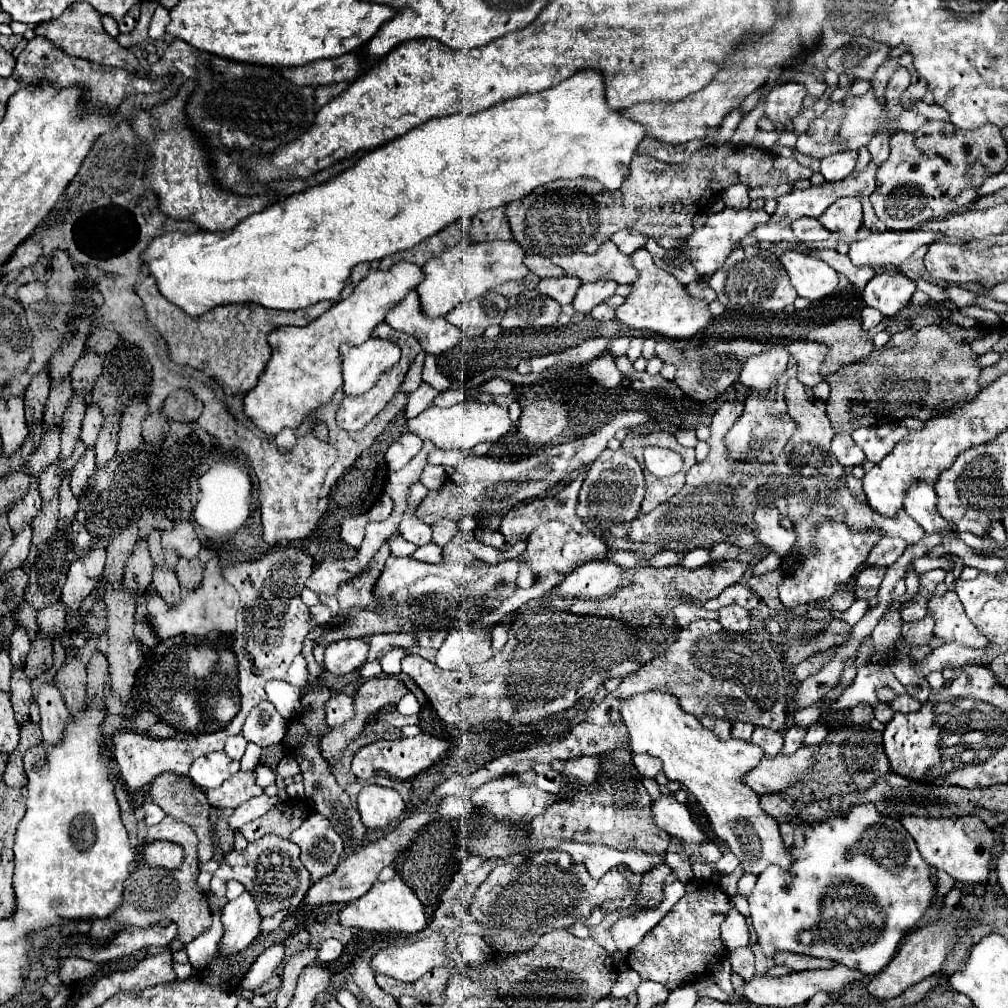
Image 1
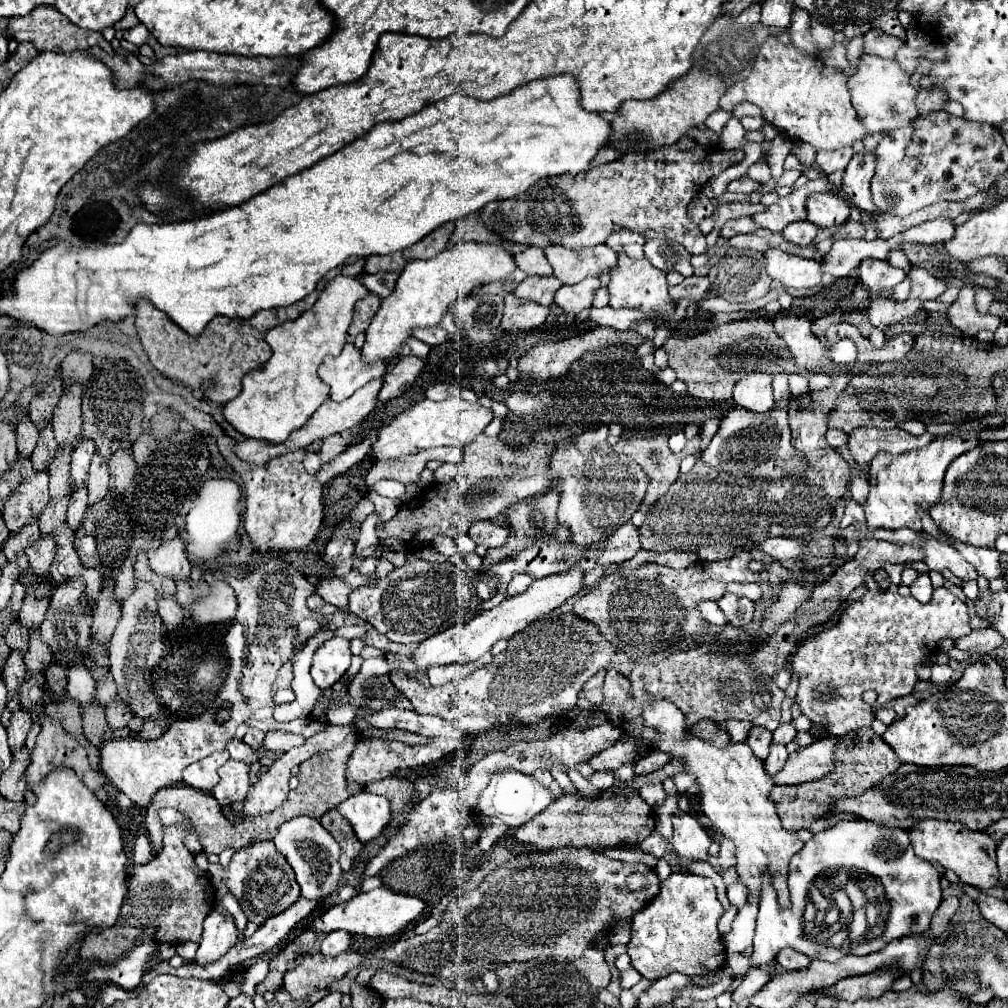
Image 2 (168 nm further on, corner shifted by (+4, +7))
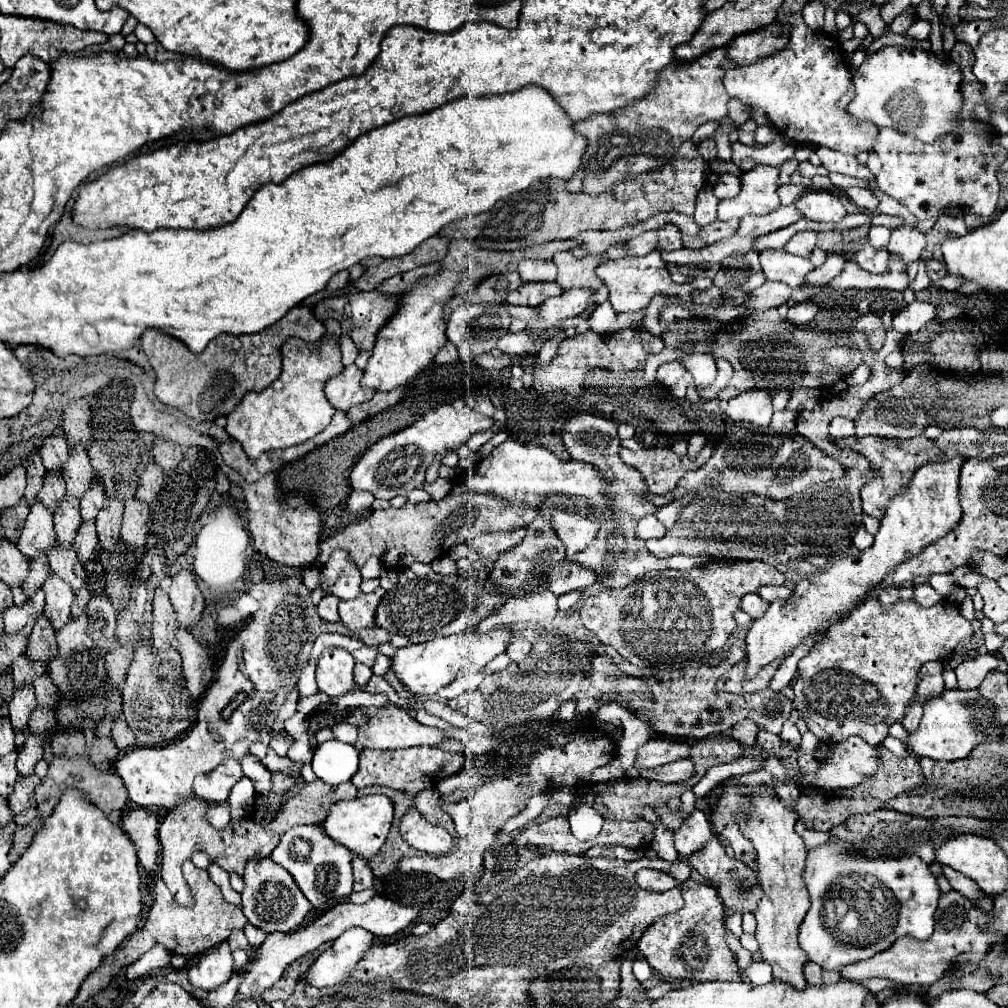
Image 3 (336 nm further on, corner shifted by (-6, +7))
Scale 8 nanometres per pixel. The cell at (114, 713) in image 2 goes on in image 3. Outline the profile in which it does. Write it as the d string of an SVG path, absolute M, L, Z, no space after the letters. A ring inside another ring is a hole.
M116 720L114 722L114 728L112 728L112 738L114 738L114 744L118 750L128 750L136 744L134 740L134 734L130 732L130 728L126 726L124 720Z

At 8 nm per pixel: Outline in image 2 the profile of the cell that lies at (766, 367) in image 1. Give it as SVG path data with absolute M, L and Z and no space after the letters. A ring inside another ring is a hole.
M746 372L734 386L734 404L744 406L752 412L766 412L774 406L772 374L768 372Z

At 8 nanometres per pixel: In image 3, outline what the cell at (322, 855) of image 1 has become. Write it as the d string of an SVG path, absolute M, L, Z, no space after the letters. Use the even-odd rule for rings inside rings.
M320 826L290 828L274 848L272 860L290 872L290 876L294 878L302 894L314 904L314 908L336 898L346 898L352 892L352 854L342 844L326 838Z

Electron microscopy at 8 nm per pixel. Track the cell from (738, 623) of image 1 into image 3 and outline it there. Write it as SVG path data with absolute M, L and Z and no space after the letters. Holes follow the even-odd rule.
M748 594L748 596L742 598L742 606L740 608L744 612L748 612L752 618L760 618L768 610L768 606L770 606L770 602L760 598L758 594Z

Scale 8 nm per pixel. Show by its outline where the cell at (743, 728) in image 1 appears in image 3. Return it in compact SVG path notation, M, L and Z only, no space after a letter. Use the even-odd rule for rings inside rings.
M742 720L738 724L732 726L732 738L744 746L754 746L756 744L756 732L758 732L758 726L754 726L754 722L750 720Z

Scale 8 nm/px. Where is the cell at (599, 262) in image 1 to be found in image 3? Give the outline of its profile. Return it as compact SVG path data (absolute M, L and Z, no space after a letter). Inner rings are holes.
M556 252L552 260L558 266L556 282L558 282L558 286L562 286L562 290L570 290L570 288L598 290L602 286L602 280L594 274L594 270L604 260L604 254L586 256L586 258L578 260L570 252Z

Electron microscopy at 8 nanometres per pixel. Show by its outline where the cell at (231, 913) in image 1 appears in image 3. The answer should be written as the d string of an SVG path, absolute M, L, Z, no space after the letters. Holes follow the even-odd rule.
M228 942L214 946L198 958L198 962L188 970L188 980L194 988L216 990L232 976L232 952Z

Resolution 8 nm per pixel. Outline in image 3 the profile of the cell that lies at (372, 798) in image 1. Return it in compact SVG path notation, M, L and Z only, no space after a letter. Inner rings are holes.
M364 796L364 798L354 798L350 802L338 802L330 808L328 816L324 818L324 822L320 824L320 828L324 830L324 834L328 838L334 838L334 842L346 846L352 854L370 860L374 854L378 854L378 850L382 848L386 834L390 830L392 824L392 802L386 796Z

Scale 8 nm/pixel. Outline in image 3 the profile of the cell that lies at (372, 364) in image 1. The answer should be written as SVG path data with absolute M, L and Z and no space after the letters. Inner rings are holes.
M356 364L344 368L342 374L326 382L328 402L340 412L348 412L352 406L370 400L374 390L362 390L360 378L362 378L362 370Z

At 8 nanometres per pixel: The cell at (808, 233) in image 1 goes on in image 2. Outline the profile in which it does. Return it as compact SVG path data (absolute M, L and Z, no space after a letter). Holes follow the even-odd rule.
M800 220L800 222L788 224L782 234L784 234L784 238L786 238L788 242L804 246L804 244L810 244L810 242L816 238L818 226L814 226L814 224L808 222L808 220Z

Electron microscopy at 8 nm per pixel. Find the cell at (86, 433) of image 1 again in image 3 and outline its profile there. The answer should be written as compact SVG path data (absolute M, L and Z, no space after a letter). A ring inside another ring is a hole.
M92 480L90 482L90 488L86 490L82 502L80 502L80 510L82 510L82 520L84 522L94 522L100 508L104 506L104 490L102 490L102 484Z

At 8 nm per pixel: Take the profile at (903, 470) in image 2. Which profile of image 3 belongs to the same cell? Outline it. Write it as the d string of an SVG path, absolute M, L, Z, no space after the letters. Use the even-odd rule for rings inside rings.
M954 458L950 462L928 462L918 468L906 494L892 498L874 544L868 550L858 554L856 560L842 558L830 568L810 574L806 580L796 584L794 598L786 602L772 602L768 612L754 620L746 634L746 678L754 678L760 668L790 656L796 646L806 642L806 638L816 642L822 640L830 626L850 616L852 610L858 608L898 564L918 556L926 546L954 530L962 518L962 506L958 502L958 476L962 464L962 458Z

